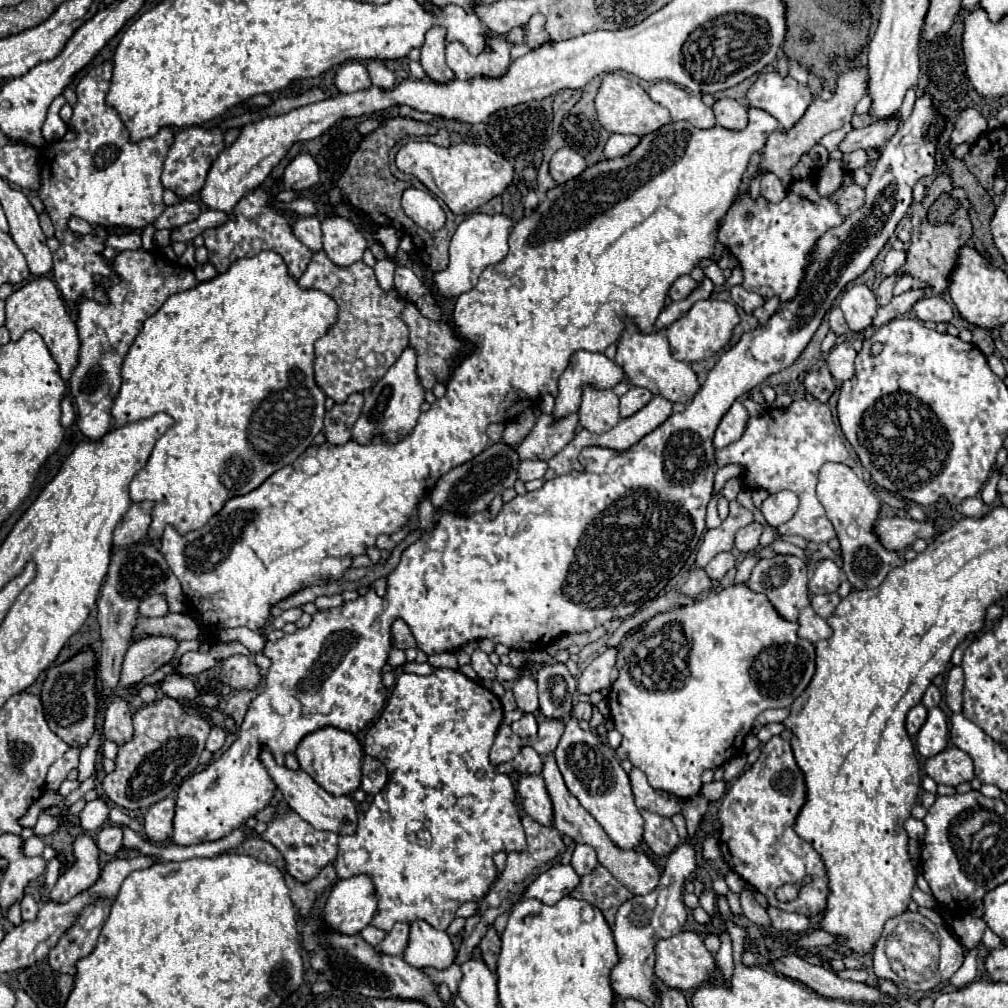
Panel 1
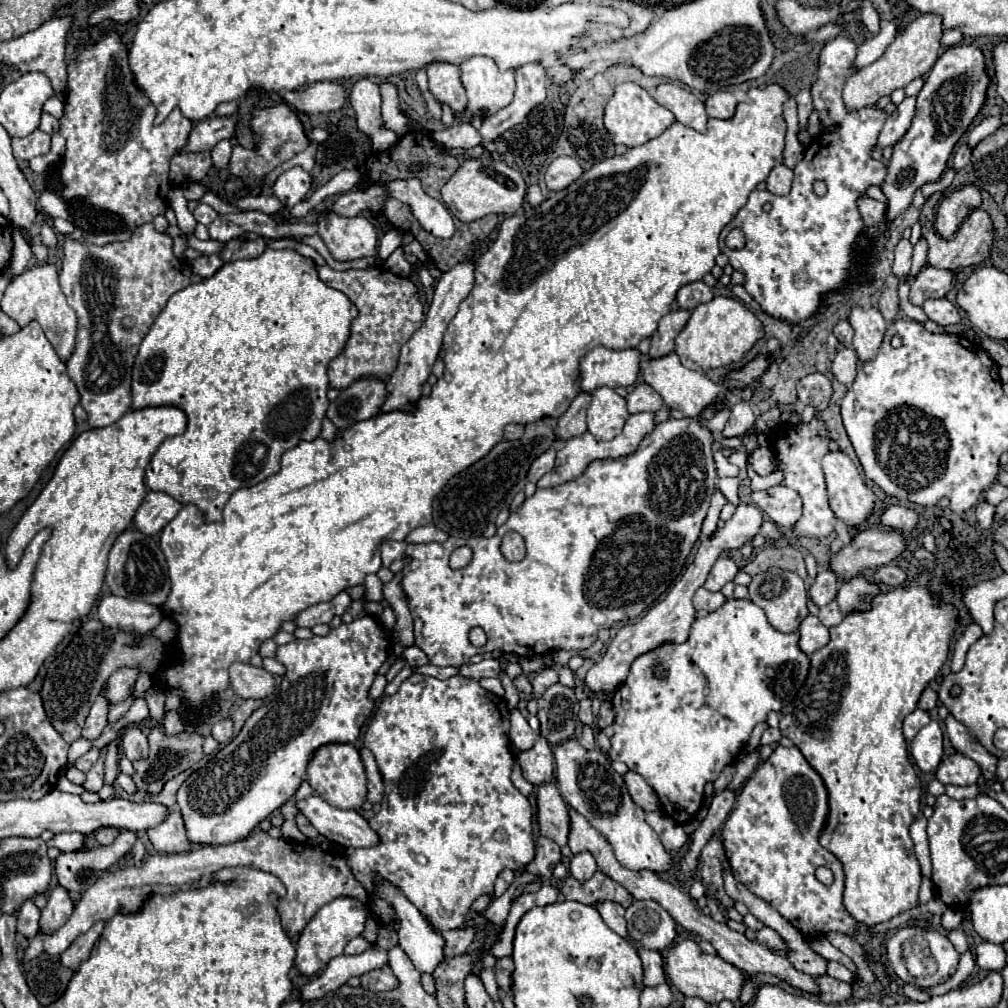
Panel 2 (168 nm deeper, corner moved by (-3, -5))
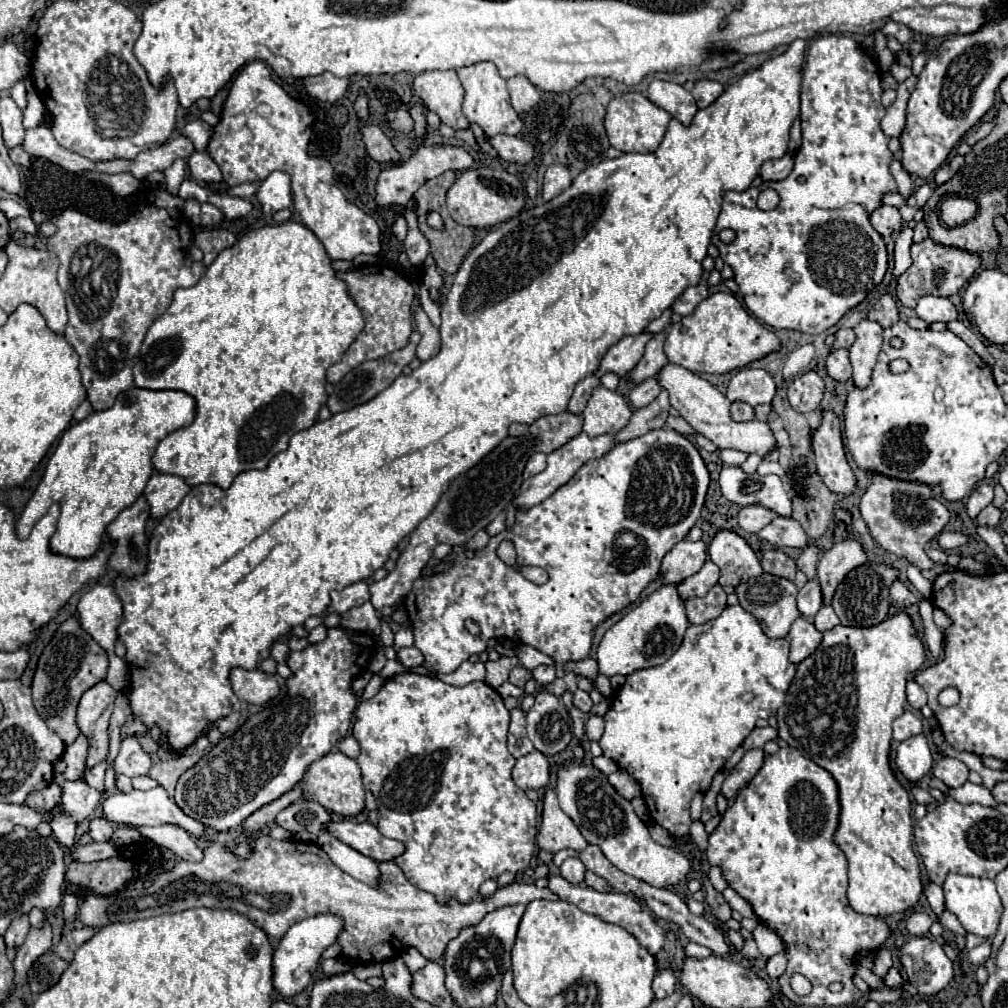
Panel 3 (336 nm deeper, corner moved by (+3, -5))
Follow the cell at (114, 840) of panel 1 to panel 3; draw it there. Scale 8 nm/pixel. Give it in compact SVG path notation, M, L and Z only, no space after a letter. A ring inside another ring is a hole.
M96 817L90 823L90 837L94 841L108 841L110 835L112 835L112 831L114 831L114 825L110 821L102 819L102 817Z

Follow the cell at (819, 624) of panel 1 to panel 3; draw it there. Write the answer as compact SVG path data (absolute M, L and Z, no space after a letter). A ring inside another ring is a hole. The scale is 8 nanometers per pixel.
M798 617L790 627L788 641L790 641L790 661L800 663L820 645L822 633L814 627L812 621Z

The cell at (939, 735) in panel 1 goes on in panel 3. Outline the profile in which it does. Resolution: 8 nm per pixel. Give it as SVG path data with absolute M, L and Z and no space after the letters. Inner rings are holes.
M918 733L898 745L896 765L908 781L920 781L932 769L932 743L926 733Z

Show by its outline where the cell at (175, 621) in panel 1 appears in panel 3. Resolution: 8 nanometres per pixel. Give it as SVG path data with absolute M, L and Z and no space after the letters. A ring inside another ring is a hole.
M76 617L66 619L52 641L46 645L44 653L40 655L38 669L34 673L32 681L32 697L34 707L38 715L46 721L46 725L58 733L58 737L70 745L74 737L78 737L78 725L76 725L76 707L80 697L86 689L96 685L106 677L108 671L108 655L106 651L82 629L80 621Z

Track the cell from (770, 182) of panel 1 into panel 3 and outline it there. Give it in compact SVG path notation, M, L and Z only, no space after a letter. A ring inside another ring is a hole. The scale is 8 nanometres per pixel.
M786 153L786 155L780 157L780 159L766 161L766 163L762 165L760 177L762 177L764 181L782 181L782 179L786 179L786 177L790 175L792 167L794 167L794 159L792 159L792 155Z

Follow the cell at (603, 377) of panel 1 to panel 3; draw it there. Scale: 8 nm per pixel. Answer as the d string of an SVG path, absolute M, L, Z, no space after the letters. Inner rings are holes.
M630 335L630 337L622 337L618 343L614 343L600 359L600 365L596 369L596 377L602 379L602 375L606 373L616 373L618 377L628 375L636 363L640 361L640 357L644 355L644 345L652 335Z

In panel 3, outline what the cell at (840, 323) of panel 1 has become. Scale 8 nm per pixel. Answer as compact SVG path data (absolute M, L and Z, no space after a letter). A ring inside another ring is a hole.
M838 329L836 331L836 341L834 341L834 347L836 349L840 349L840 347L850 347L852 343L854 343L854 331L852 329Z

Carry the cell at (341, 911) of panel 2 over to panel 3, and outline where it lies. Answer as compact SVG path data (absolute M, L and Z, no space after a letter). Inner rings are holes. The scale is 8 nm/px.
M320 913L320 915L308 917L300 923L292 925L288 929L288 933L282 937L282 941L274 953L274 979L272 979L274 987L284 997L298 995L312 981L312 975L318 969L318 961L320 961L322 953L332 943L336 943L342 929L344 929L344 919L340 915L332 915L332 913Z

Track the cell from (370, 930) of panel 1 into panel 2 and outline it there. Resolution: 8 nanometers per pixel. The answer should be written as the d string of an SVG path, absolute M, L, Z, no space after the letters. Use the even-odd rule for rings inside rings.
M354 937L348 945L346 945L346 949L344 949L344 953L346 955L358 955L358 953L364 953L366 949L370 949L372 945L366 941L366 939L362 939L362 937Z

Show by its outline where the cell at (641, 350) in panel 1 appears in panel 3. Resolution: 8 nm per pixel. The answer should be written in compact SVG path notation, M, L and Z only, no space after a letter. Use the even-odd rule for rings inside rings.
M668 363L660 369L660 373L656 375L658 383L662 389L666 389L670 393L670 405L704 437L708 437L718 449L738 449L738 451L746 451L746 453L758 453L764 455L768 453L772 447L776 447L774 435L768 427L768 423L762 421L746 421L746 423L736 423L730 419L730 401L726 399L726 395L722 395L714 385L710 385L706 379L694 375L692 371Z

